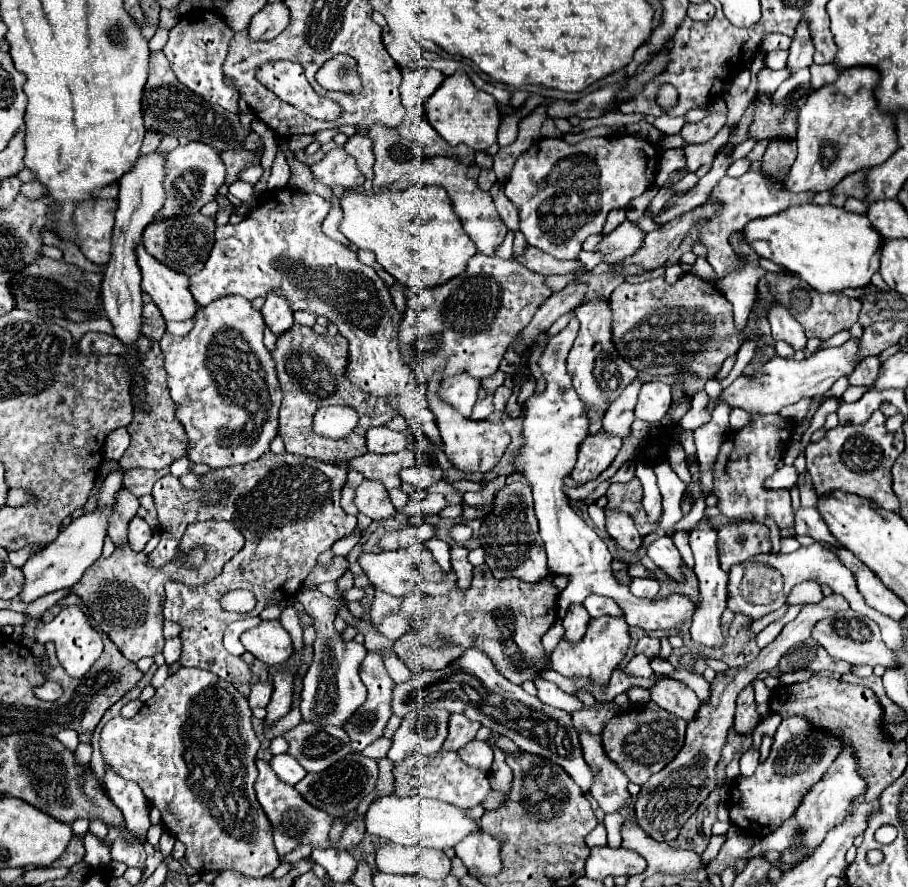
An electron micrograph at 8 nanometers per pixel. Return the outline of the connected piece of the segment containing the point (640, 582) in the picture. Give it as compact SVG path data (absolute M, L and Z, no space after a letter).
M632 578L630 582L630 592L638 598L656 598L660 590L660 584L652 578Z

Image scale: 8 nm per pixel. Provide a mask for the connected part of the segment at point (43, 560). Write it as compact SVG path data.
M114 504L96 508L92 512L86 512L74 518L68 526L60 530L58 538L52 544L48 544L42 552L36 552L32 558L28 558L28 562L22 566L26 580L24 580L24 590L20 592L20 598L24 602L34 602L36 598L46 596L54 590L74 586L82 578L84 570L90 568L100 558L112 512L114 512Z

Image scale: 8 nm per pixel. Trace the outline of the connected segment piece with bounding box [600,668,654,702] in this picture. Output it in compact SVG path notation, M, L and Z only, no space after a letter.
M616 668L616 670L612 672L608 690L604 690L604 694L600 694L600 702L612 702L614 696L626 692L630 686L642 686L642 688L648 688L652 682L654 682L654 676L652 676L652 678L646 678L646 680L644 680L644 678L634 678L634 676L624 674L620 668Z

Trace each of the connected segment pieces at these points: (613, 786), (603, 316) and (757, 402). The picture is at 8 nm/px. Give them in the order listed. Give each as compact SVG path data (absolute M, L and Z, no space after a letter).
M582 734L580 742L582 742L584 760L594 772L594 784L590 794L596 798L598 806L606 814L620 812L630 800L630 792L626 788L628 778L620 768L612 764L612 760L606 758L604 748L600 748L600 736Z
M596 296L580 304L572 314L580 320L580 330L568 354L568 372L580 398L592 406L590 422L594 422L606 412L608 402L614 402L620 396L620 390L624 390L624 386L628 386L638 372L618 354L612 342L612 306L608 298Z
M852 338L838 348L818 350L810 358L804 358L802 362L772 358L754 374L756 376L754 380L748 380L746 376L738 376L728 388L722 390L720 400L730 406L740 406L750 414L780 412L784 406L794 404L800 398L814 398L826 394L840 376L848 376L854 372L858 364L858 352L860 352L860 338Z

